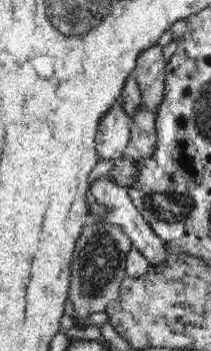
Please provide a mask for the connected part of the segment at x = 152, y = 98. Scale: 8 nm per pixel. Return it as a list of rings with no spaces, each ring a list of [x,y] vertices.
[[[153,43],[138,56],[133,70],[143,97],[142,106],[144,110],[153,111],[155,114],[163,100],[165,67],[163,47],[159,43]]]

